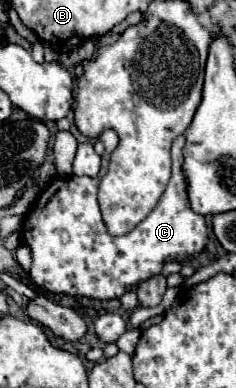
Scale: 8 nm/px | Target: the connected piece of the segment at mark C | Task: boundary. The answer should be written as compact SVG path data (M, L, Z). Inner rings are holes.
M111 129L101 135L101 139L105 139L105 157L97 181L95 177L89 179L77 175L55 177L41 193L35 209L31 209L23 221L21 237L33 257L29 277L47 293L65 293L99 301L119 299L127 291L137 289L139 283L159 275L167 261L185 263L205 251L209 241L205 217L195 213L191 209L191 201L187 201L187 177L183 173L185 135L179 135L173 141L173 173L157 207L131 233L123 237L107 233L99 205L95 205L95 189L99 179L107 173L113 137L115 131Z

